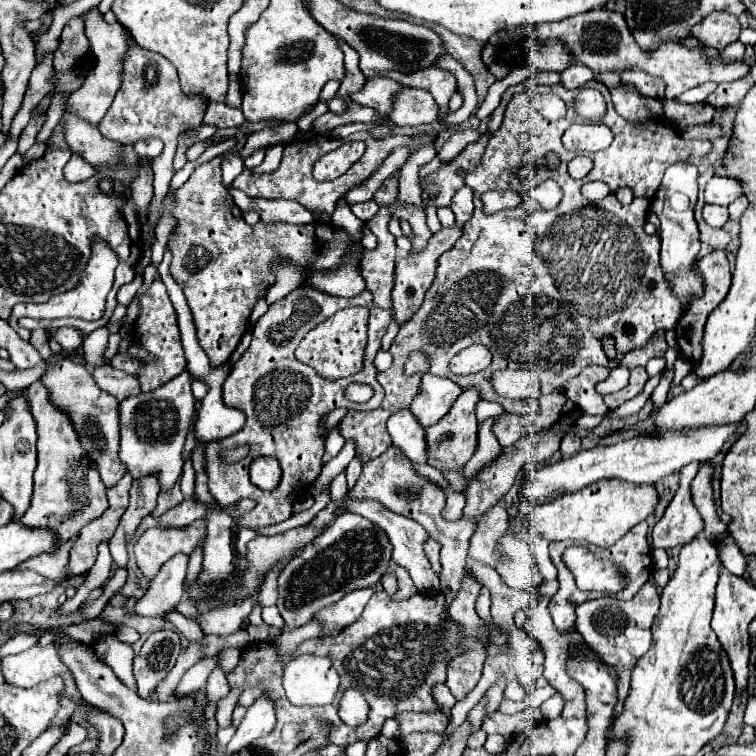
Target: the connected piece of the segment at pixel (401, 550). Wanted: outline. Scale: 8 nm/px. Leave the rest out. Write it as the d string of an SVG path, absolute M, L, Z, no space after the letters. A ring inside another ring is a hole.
M347 501L347 507L349 507L347 511L357 513L357 515L373 521L381 529L385 529L385 533L389 535L389 541L393 545L393 561L407 569L407 573L413 579L413 583L419 589L419 593L435 593L435 591L439 591L439 577L437 577L437 573L433 571L429 559L423 553L423 543L425 543L425 539L429 535L417 521L411 521L409 517L403 517L403 515L397 515L397 513L385 509L377 501Z

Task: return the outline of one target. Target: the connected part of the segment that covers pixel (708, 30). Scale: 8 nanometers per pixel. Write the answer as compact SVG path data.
M715 11L693 29L693 37L699 39L703 45L725 49L729 43L737 41L739 31L741 31L741 25L737 17L733 17L731 13Z

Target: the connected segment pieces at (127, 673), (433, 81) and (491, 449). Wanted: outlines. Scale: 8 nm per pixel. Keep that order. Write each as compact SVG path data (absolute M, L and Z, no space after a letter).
M115 635L107 636L94 644L105 663L112 668L119 680L129 688L136 689L136 681L132 672L135 654L129 644L119 641Z
M433 67L433 69L423 69L419 73L409 73L409 75L385 73L385 77L391 77L395 81L399 81L401 85L427 89L435 97L435 101L439 103L440 116L444 116L449 111L447 103L449 103L449 97L453 95L455 85L457 85L457 79L449 71Z
M495 417L485 419L479 425L479 443L477 443L477 451L473 453L473 457L467 461L465 465L465 479L471 481L471 477L483 469L485 465L489 465L493 459L497 459L503 453L503 447L497 443L495 435L493 435L493 425L495 425Z

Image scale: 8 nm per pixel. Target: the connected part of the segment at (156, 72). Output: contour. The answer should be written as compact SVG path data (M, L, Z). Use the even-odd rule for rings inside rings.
M131 39L131 49L127 53L127 59L123 63L123 85L119 87L109 111L97 125L101 135L116 141L122 145L133 145L139 139L151 139L157 137L164 144L159 157L152 160L154 173L154 196L151 204L154 208L149 215L149 224L142 225L141 233L144 242L150 242L155 236L154 225L161 217L161 203L165 197L170 181L175 174L173 159L177 149L177 135L187 125L201 125L201 119L205 115L205 97L199 95L197 99L183 95L173 65L167 59L161 59L159 53L147 51L143 47L137 47Z

